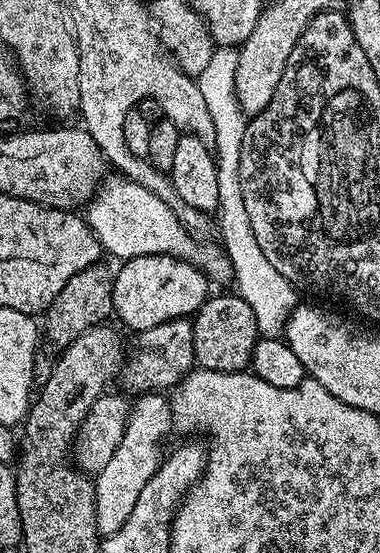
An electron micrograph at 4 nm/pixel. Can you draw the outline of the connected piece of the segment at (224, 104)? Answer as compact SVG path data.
M216 47L207 68L203 68L203 72L195 78L204 113L208 114L213 125L211 150L217 159L219 178L219 208L215 214L215 226L217 230L221 229L219 242L233 265L232 281L237 282L236 293L247 300L251 312L255 312L258 331L265 336L277 336L282 333L289 313L298 305L299 294L286 278L275 272L267 256L259 252L259 244L255 244L255 232L251 232L251 216L247 216L247 208L243 208L243 192L239 188L239 160L243 152L247 115L241 110L235 96L237 63L238 54L234 47Z

